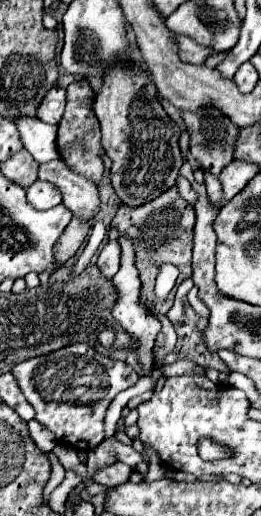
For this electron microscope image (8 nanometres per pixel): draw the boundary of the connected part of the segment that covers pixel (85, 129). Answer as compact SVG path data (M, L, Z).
M79 80L67 86L67 108L65 114L59 122L59 132L57 132L57 148L59 148L59 156L61 160L79 176L85 176L87 180L95 182L95 186L99 186L101 176L103 176L103 146L101 146L101 128L99 128L99 120L95 116L95 90L91 88L91 84L87 80Z

